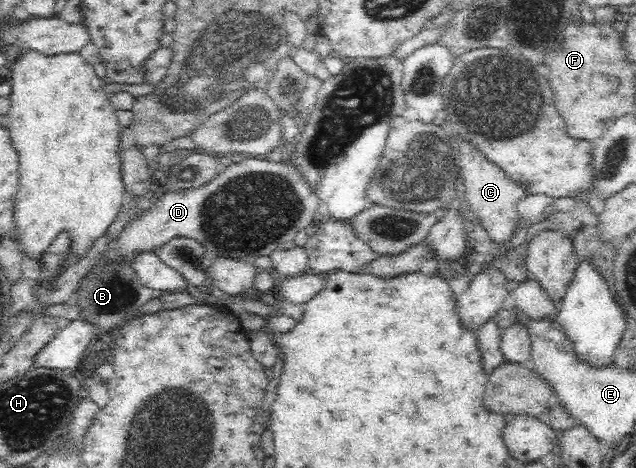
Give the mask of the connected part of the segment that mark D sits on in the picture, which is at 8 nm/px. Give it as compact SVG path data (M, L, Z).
M266 156L243 158L240 162L233 161L230 166L220 168L207 183L198 188L168 193L161 190L152 208L142 213L138 220L126 224L120 237L109 244L108 251L112 257L128 255L132 259L138 249L153 250L174 235L184 235L198 239L212 254L254 260L256 256L266 256L274 250L286 250L294 246L294 236L315 221L320 204L321 196L314 191L314 186L293 159L283 162L272 161Z

